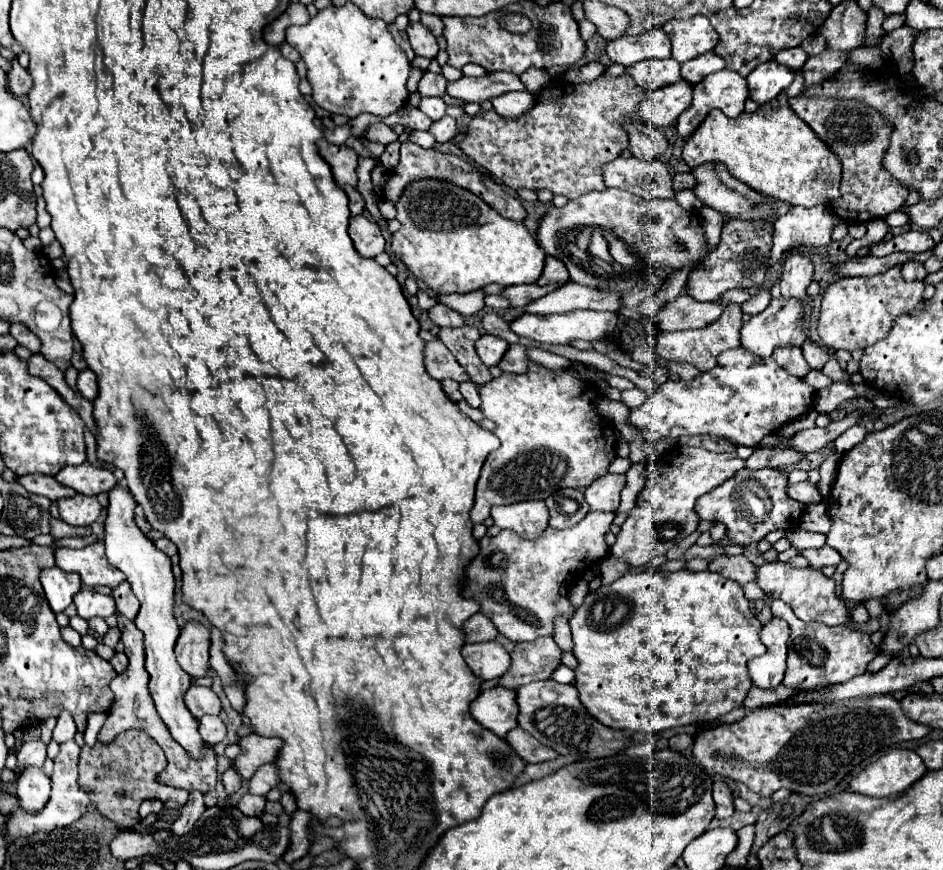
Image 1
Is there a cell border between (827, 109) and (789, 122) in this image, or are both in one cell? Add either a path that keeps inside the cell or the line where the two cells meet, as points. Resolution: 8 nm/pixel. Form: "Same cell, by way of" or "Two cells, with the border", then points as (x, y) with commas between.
Two cells, with the border (801, 91), (798, 95), (788, 98), (788, 104), (814, 131), (814, 134), (840, 159), (840, 189)

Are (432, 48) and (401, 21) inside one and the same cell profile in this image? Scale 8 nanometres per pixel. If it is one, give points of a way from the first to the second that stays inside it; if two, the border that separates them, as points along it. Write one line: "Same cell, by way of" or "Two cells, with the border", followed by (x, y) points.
Two cells, with the border (409, 23), (407, 27), (407, 37), (410, 46), (414, 51), (415, 56)

